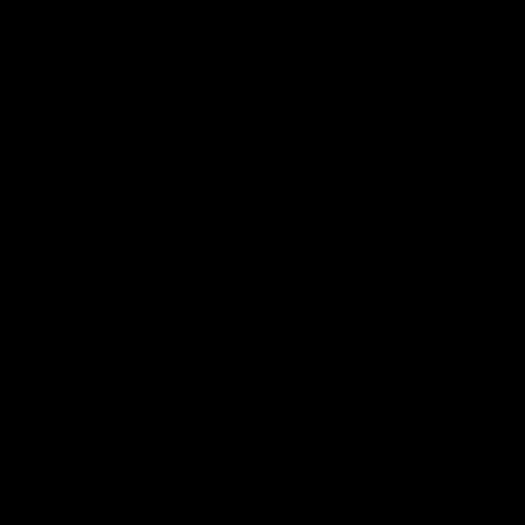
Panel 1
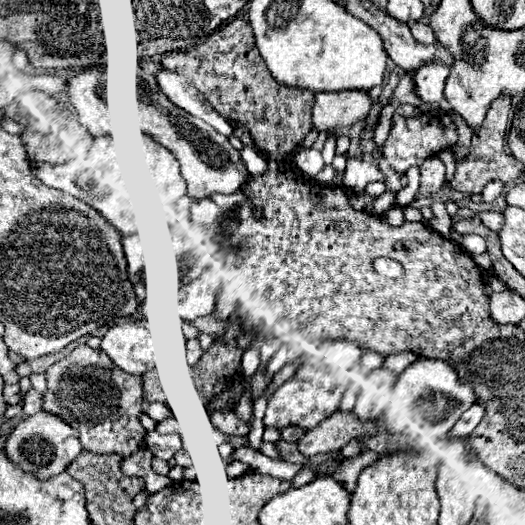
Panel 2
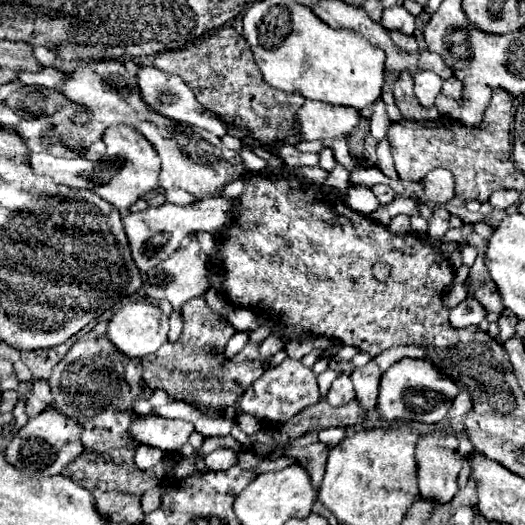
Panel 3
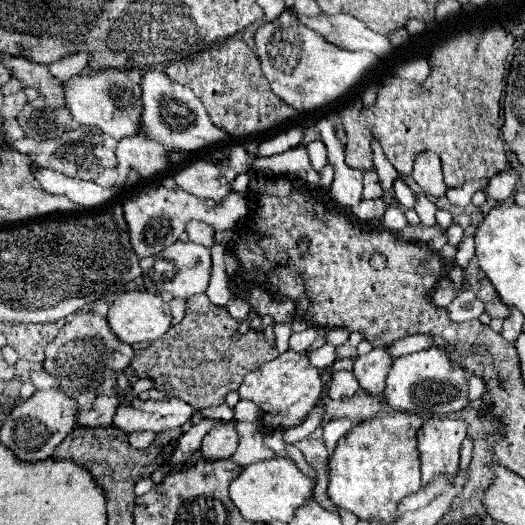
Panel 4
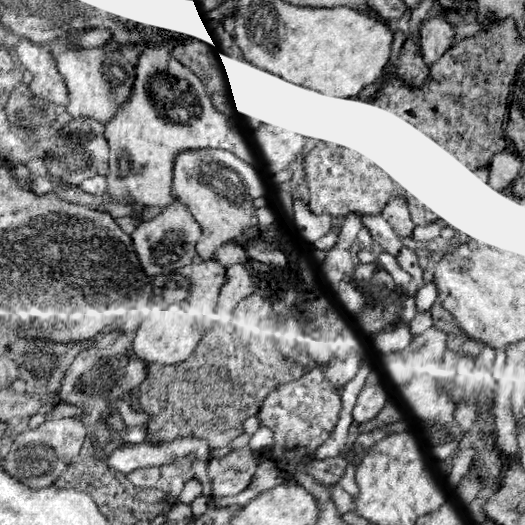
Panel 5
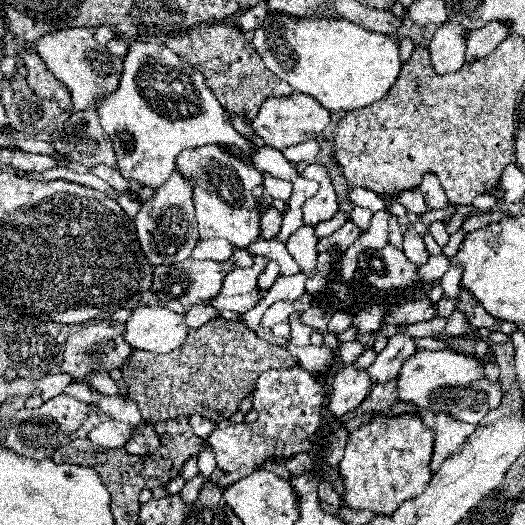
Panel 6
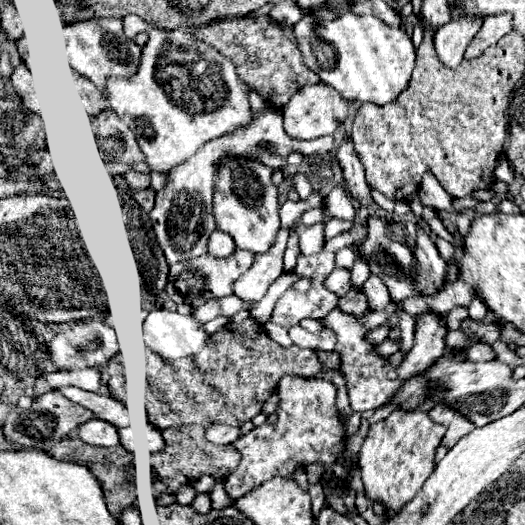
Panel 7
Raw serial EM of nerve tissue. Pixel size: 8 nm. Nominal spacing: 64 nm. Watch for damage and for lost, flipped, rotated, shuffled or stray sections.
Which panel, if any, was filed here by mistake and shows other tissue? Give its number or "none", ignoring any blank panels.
none

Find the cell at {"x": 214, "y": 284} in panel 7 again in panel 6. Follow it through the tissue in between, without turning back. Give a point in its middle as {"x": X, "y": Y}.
{"x": 192, "y": 283}

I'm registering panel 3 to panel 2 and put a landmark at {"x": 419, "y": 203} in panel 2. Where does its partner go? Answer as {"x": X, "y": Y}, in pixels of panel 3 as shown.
{"x": 424, "y": 210}

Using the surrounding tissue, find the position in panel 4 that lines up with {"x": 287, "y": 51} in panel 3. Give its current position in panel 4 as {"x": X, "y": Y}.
{"x": 299, "y": 72}

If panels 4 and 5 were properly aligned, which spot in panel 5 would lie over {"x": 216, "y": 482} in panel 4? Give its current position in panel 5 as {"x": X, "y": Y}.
{"x": 222, "y": 521}

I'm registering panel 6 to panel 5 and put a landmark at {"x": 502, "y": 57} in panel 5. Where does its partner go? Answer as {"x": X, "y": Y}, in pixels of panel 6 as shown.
{"x": 505, "y": 80}

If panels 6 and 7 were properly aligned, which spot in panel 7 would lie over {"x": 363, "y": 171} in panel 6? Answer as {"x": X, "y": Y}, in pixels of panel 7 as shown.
{"x": 375, "y": 166}

